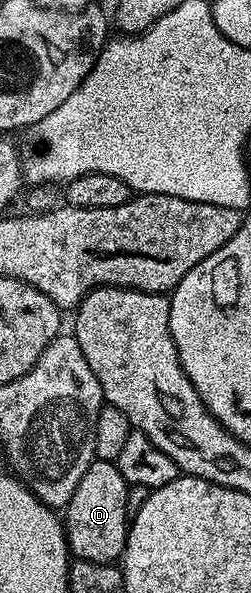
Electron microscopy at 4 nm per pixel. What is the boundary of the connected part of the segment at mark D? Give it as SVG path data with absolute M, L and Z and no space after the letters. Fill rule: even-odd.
M96 459L82 473L74 497L70 497L62 522L68 534L68 549L76 559L95 563L116 563L124 554L128 540L130 517L126 513L126 493L129 483L124 480L115 462Z

